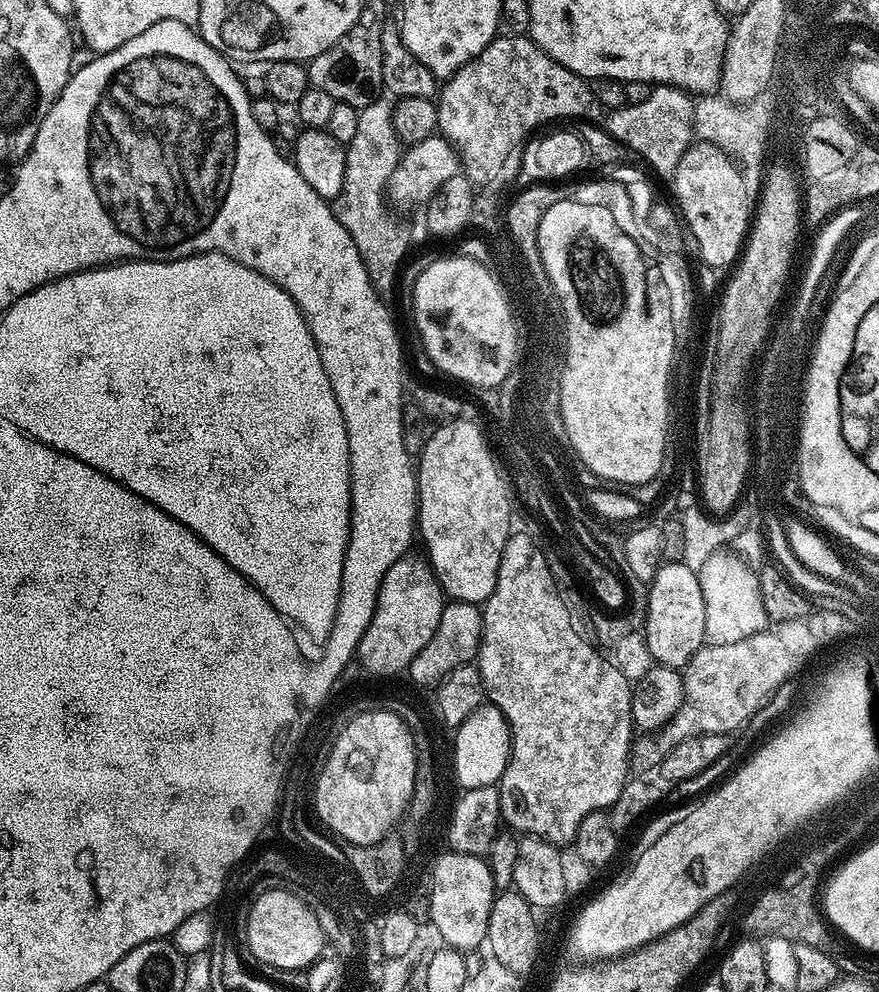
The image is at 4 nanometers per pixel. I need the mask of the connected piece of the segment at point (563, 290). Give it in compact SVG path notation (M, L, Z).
M554 202L546 214L542 214L542 222L538 222L538 250L541 252L542 266L545 274L549 276L549 282L559 300L560 309L567 315L568 340L563 341L563 372L560 384L560 412L562 422L565 423L566 434L569 436L569 446L576 452L578 459L582 461L594 474L600 475L613 485L635 486L650 482L658 472L662 463L663 448L665 447L664 429L668 426L665 419L665 411L670 407L668 399L667 382L668 375L672 372L672 359L677 355L678 336L668 336L668 328L652 328L648 320L644 320L644 282L647 279L646 257L640 253L638 246L628 234L614 222L614 214L602 206L586 206L586 202Z

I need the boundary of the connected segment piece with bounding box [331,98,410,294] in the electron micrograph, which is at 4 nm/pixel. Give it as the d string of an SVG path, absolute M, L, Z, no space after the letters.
M387 99L375 100L370 106L359 109L358 130L344 149L346 174L342 190L331 201L333 214L342 222L346 234L354 238L370 282L381 294L387 294L395 286L396 271L404 260L404 251L410 248L409 237L396 236L396 228L388 221L388 212L384 209L388 179L402 155L402 145L393 132L393 101Z

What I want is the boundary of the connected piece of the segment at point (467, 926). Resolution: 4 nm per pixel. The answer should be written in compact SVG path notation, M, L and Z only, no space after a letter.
M458 850L445 851L445 856L437 858L432 867L433 902L429 906L430 922L442 934L445 945L458 948L468 954L485 943L488 939L488 923L492 901L498 891L492 880L492 870L487 859L467 856Z

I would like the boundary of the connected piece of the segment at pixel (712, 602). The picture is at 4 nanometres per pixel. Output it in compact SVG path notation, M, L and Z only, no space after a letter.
M716 556L716 560L708 560L701 586L702 598L706 602L706 637L711 643L742 642L769 627L762 590L758 586L756 572L748 569L748 564L747 559L738 562L732 560L732 556Z

